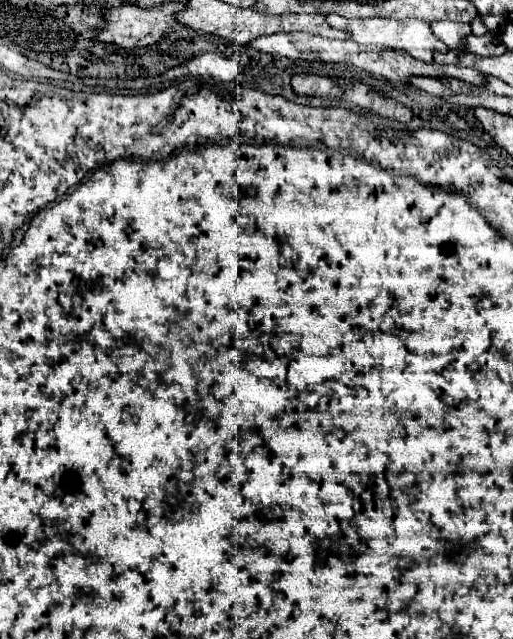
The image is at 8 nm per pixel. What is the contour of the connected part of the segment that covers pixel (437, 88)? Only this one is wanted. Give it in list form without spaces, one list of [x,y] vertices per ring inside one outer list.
[[[410,77],[410,83],[418,89],[428,91],[430,95],[438,95],[438,97],[444,95],[444,91],[446,91],[442,79],[438,79],[438,77]]]

